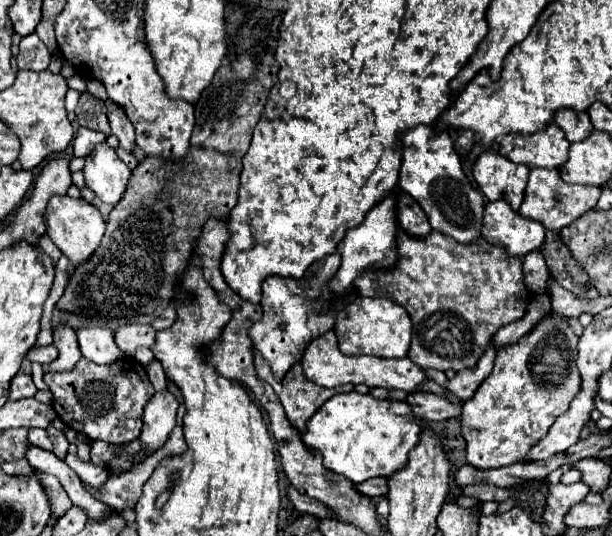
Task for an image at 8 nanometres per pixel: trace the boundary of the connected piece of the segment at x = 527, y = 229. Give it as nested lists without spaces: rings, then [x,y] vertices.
[[[505,200],[487,202],[483,218],[483,238],[505,248],[509,256],[527,256],[543,244],[545,228],[537,220],[523,218]]]

